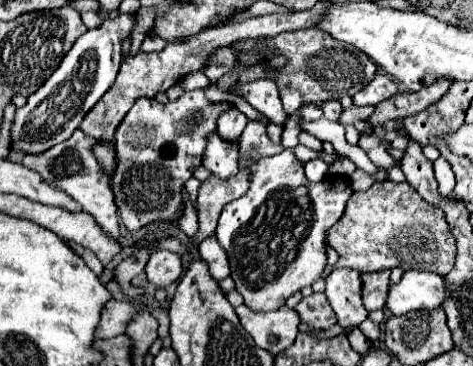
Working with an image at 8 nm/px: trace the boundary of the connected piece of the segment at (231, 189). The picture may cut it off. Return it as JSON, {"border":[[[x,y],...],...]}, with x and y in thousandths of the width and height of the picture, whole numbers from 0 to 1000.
{"border":[[[507,464],[499,481],[482,492],[465,492],[457,481],[444,481],[419,525],[419,645],[410,656],[410,672],[419,672],[431,650],[448,645],[457,628],[457,607],[465,596],[469,568],[507,541],[524,519],[524,475]]]}

